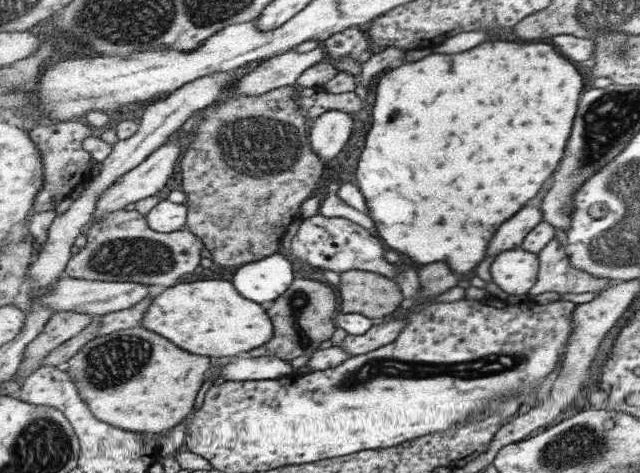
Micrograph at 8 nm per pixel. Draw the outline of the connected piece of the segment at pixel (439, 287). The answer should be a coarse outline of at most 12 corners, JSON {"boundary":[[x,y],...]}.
{"boundary":[[448,262],[424,265],[423,292],[418,298],[442,294],[458,286]]}

